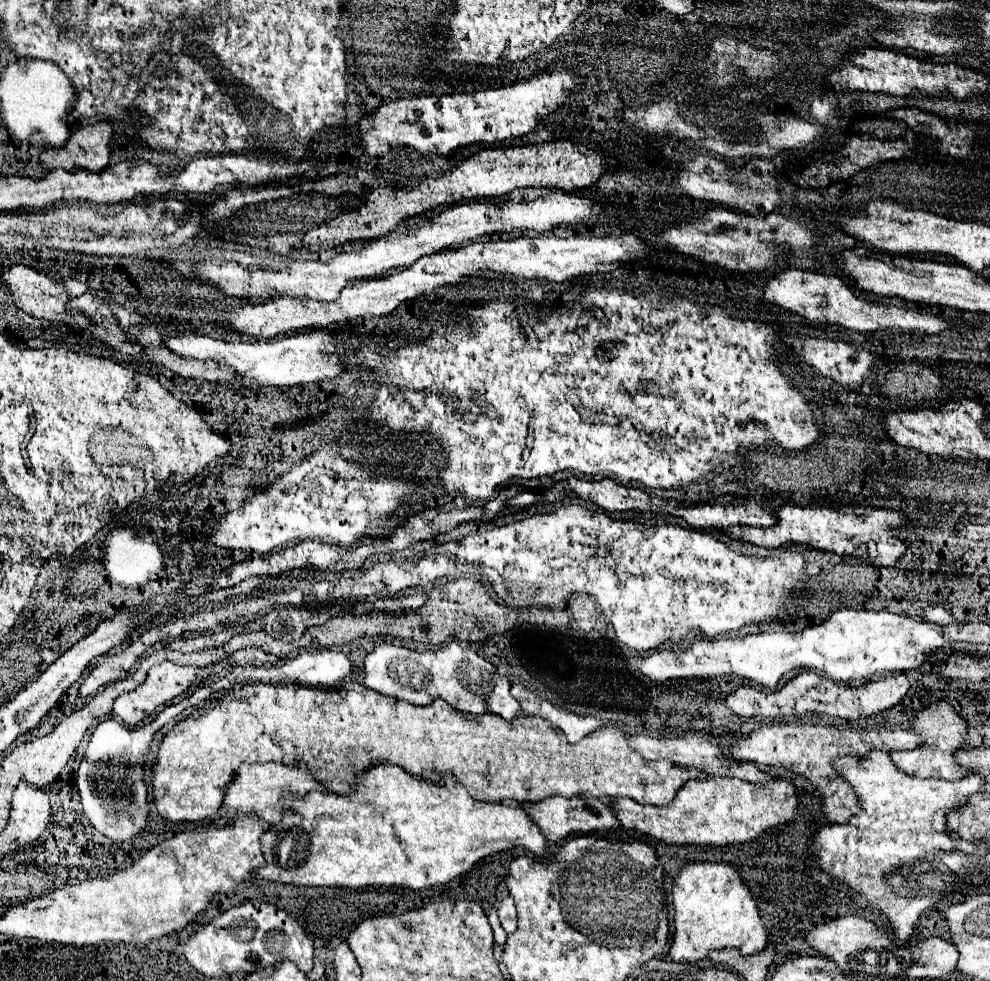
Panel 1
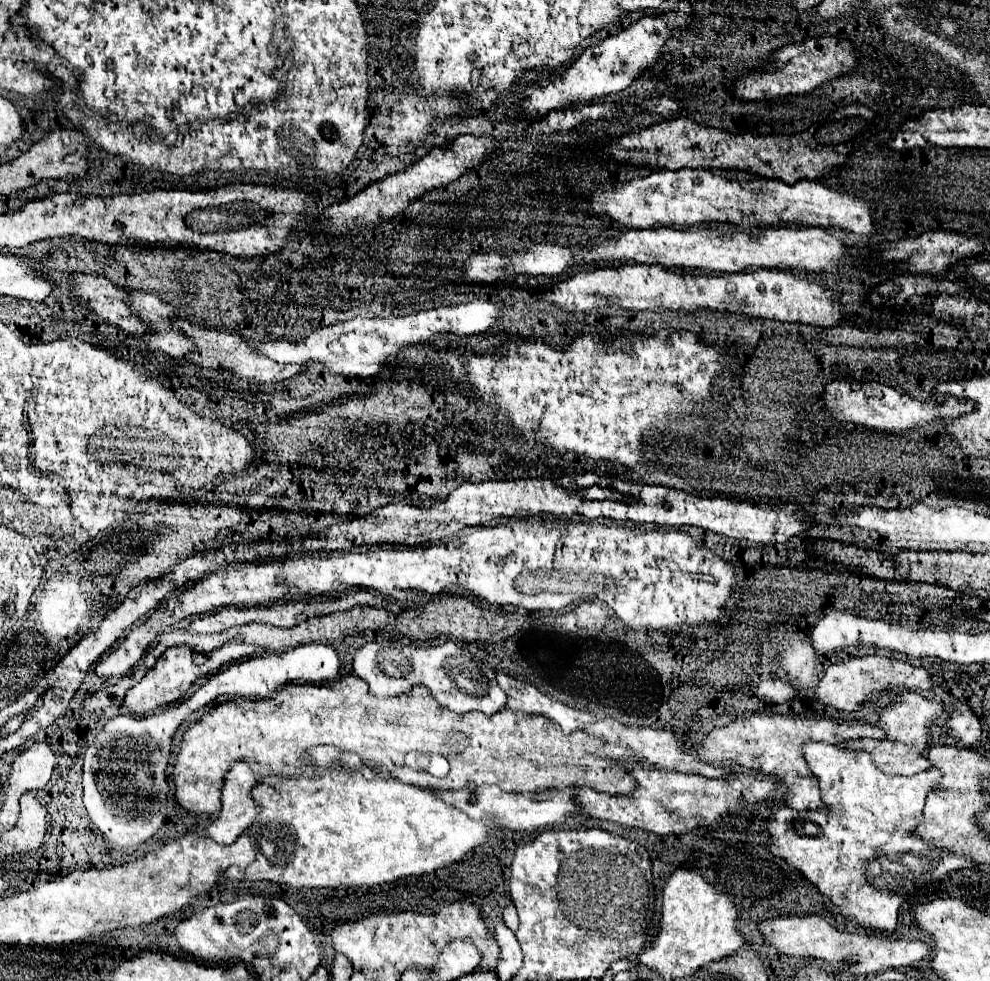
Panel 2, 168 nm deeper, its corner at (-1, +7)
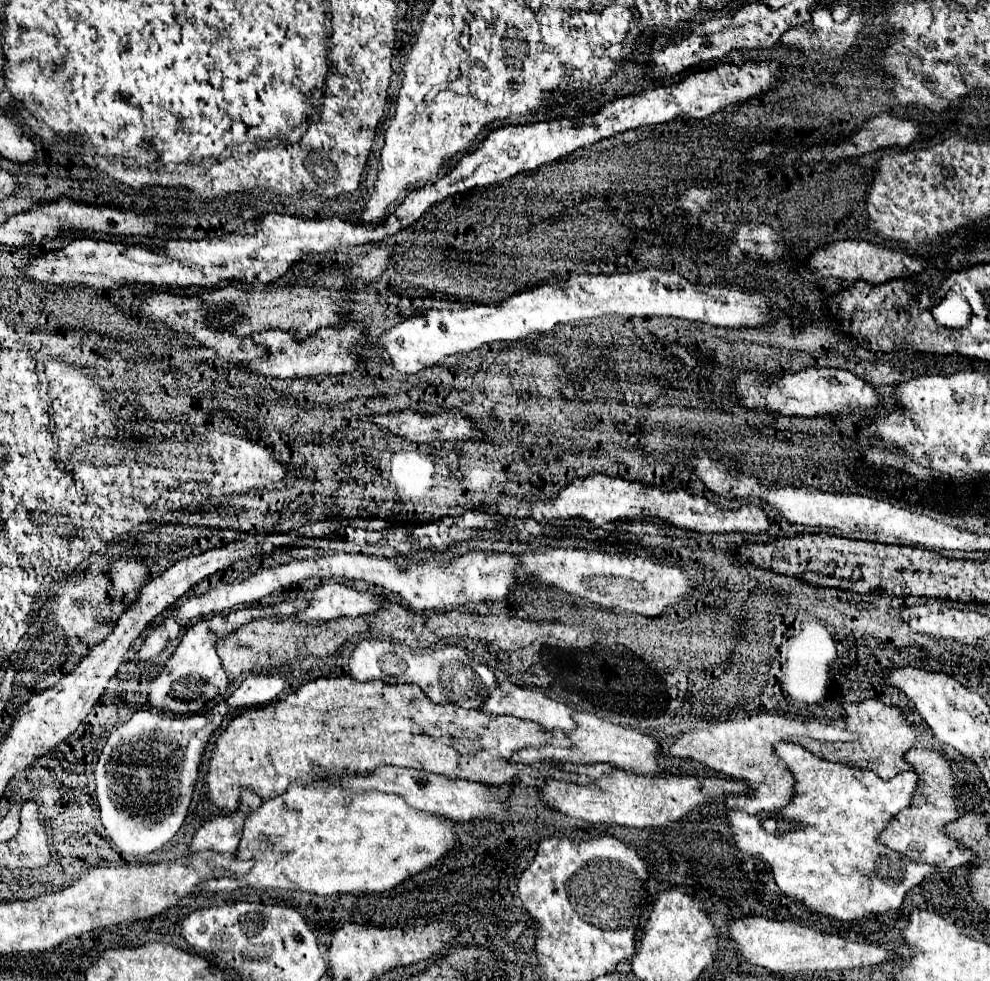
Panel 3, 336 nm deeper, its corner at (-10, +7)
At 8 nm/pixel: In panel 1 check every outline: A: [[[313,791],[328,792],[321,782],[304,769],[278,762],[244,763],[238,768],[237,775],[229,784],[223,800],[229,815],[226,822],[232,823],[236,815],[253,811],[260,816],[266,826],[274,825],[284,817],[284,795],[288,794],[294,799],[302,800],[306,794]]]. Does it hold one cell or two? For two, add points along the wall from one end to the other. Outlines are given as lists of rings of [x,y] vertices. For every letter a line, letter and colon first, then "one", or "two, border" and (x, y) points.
A: one

